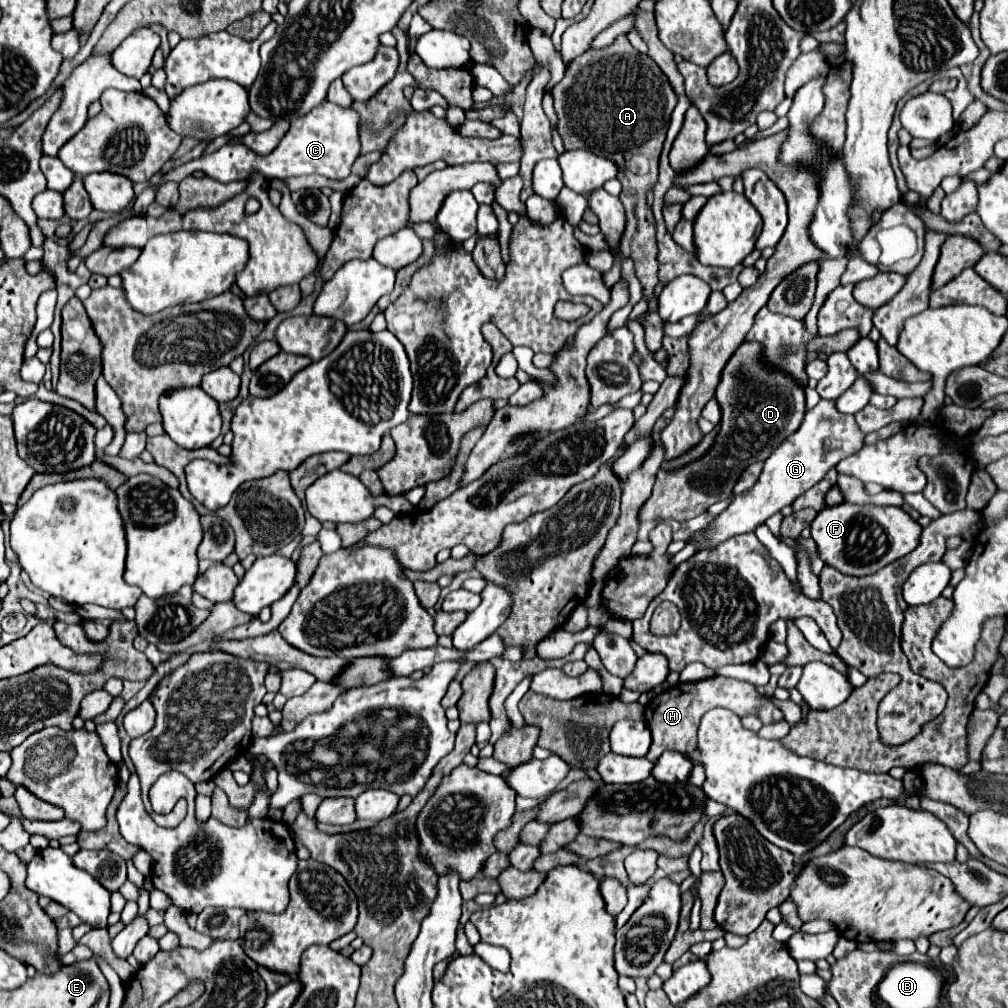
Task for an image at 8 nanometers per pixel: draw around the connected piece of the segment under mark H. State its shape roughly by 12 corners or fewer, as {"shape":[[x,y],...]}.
{"shape":[[748,681],[678,683],[646,705],[648,759],[698,749],[706,711],[782,719]]}

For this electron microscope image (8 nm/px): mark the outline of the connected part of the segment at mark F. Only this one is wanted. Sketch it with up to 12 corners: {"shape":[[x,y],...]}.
{"shape":[[840,503],[812,521],[826,565],[866,577],[912,553],[900,507]]}

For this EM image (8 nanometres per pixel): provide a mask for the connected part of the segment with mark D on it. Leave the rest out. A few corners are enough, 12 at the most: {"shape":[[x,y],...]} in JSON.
{"shape":[[760,343],[728,359],[714,445],[658,471],[640,521],[686,521],[732,499],[798,429],[806,387]]}

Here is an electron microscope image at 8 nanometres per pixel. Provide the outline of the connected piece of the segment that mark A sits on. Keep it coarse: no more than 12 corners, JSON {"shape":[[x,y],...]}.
{"shape":[[624,35],[552,89],[568,151],[618,163],[646,313],[658,311],[658,179],[676,93]]}

